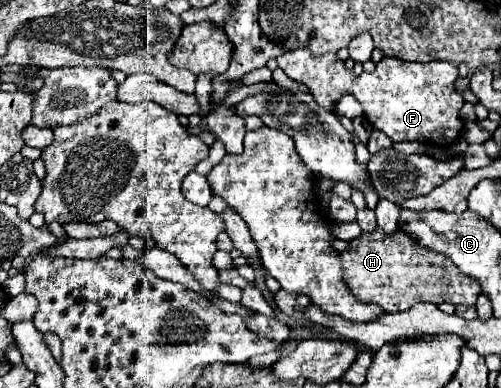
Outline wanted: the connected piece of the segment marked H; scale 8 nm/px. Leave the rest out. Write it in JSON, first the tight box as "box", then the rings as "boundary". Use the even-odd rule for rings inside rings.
{"box":[340,226,480,312],"boundary":[[[378,226],[372,232],[362,232],[358,238],[350,240],[348,250],[340,252],[340,258],[344,282],[356,300],[374,302],[386,312],[408,310],[416,302],[450,302],[474,306],[480,294],[480,282],[476,278],[462,274],[448,256],[418,246],[418,242],[402,228],[394,230],[392,234]]]}

